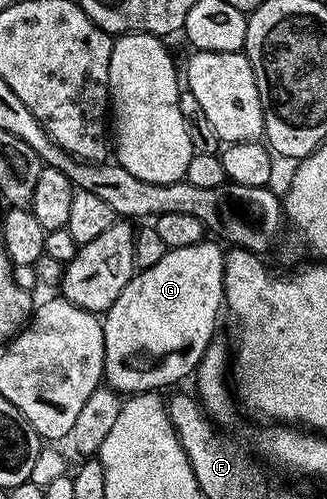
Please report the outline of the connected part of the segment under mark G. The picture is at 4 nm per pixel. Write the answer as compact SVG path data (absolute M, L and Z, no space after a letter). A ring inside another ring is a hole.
M204 240L189 244L189 248L168 250L153 268L132 276L101 318L106 385L120 395L130 396L162 391L162 386L171 386L187 374L196 373L199 361L216 337L219 309L225 306L224 253L218 241Z

